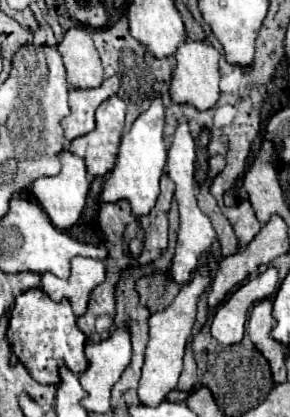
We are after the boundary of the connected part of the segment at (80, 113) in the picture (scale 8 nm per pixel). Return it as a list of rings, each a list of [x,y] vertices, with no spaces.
[[[118,76],[106,78],[102,86],[94,90],[70,90],[70,114],[62,120],[64,138],[74,140],[94,130],[94,112],[108,96],[120,88]]]

